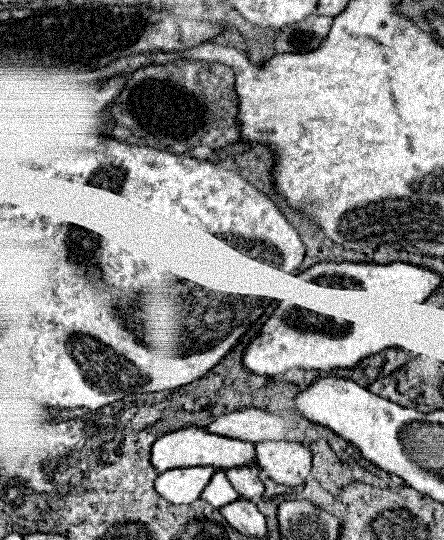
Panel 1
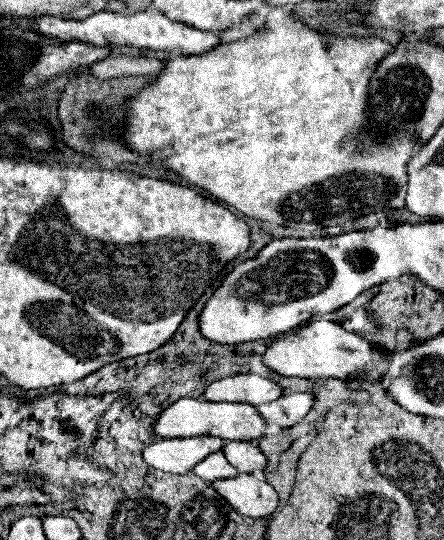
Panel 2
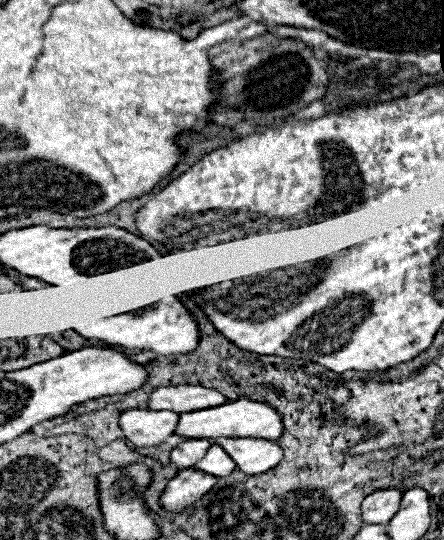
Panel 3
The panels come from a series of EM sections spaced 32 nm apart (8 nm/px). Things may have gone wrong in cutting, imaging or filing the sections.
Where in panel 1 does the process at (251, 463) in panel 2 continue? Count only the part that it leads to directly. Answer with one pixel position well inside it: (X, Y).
(246, 481)

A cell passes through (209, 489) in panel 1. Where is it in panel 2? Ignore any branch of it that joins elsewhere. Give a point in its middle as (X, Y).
(215, 467)

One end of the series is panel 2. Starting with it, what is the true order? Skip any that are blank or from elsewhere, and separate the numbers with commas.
2, 3, 1

